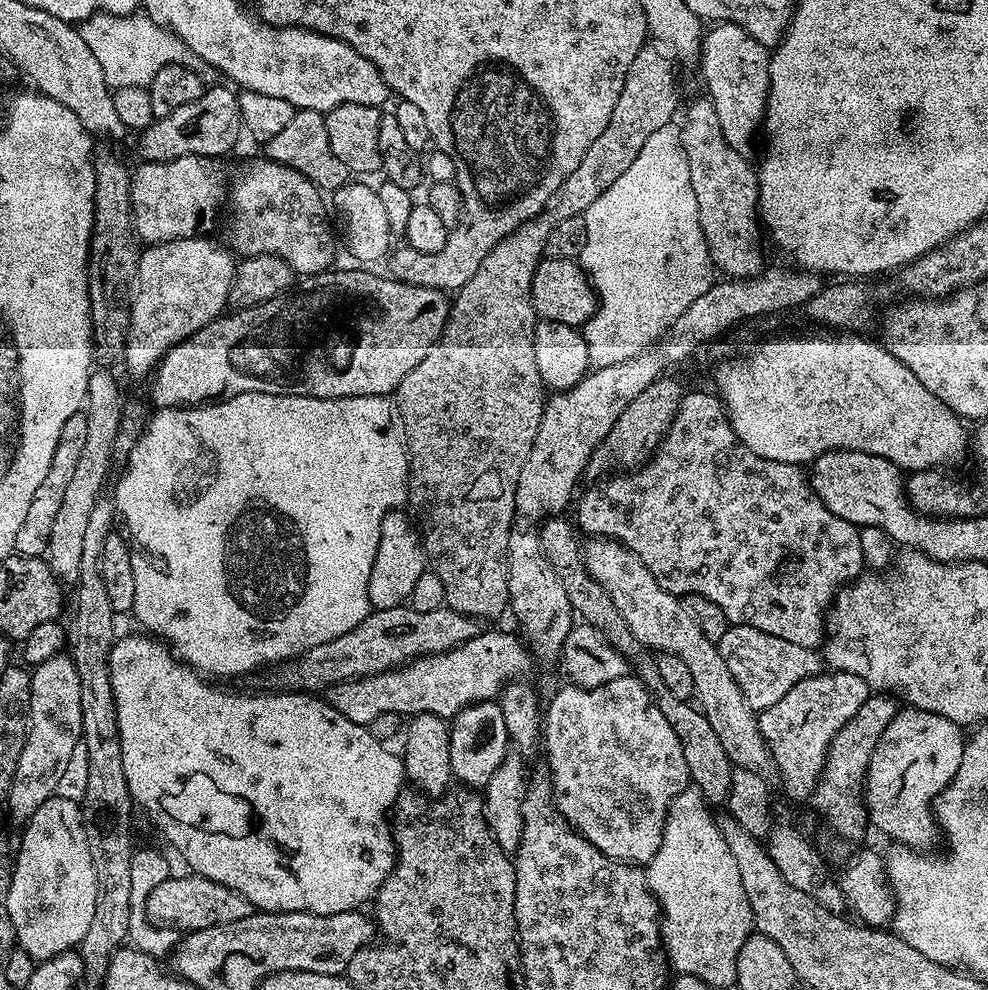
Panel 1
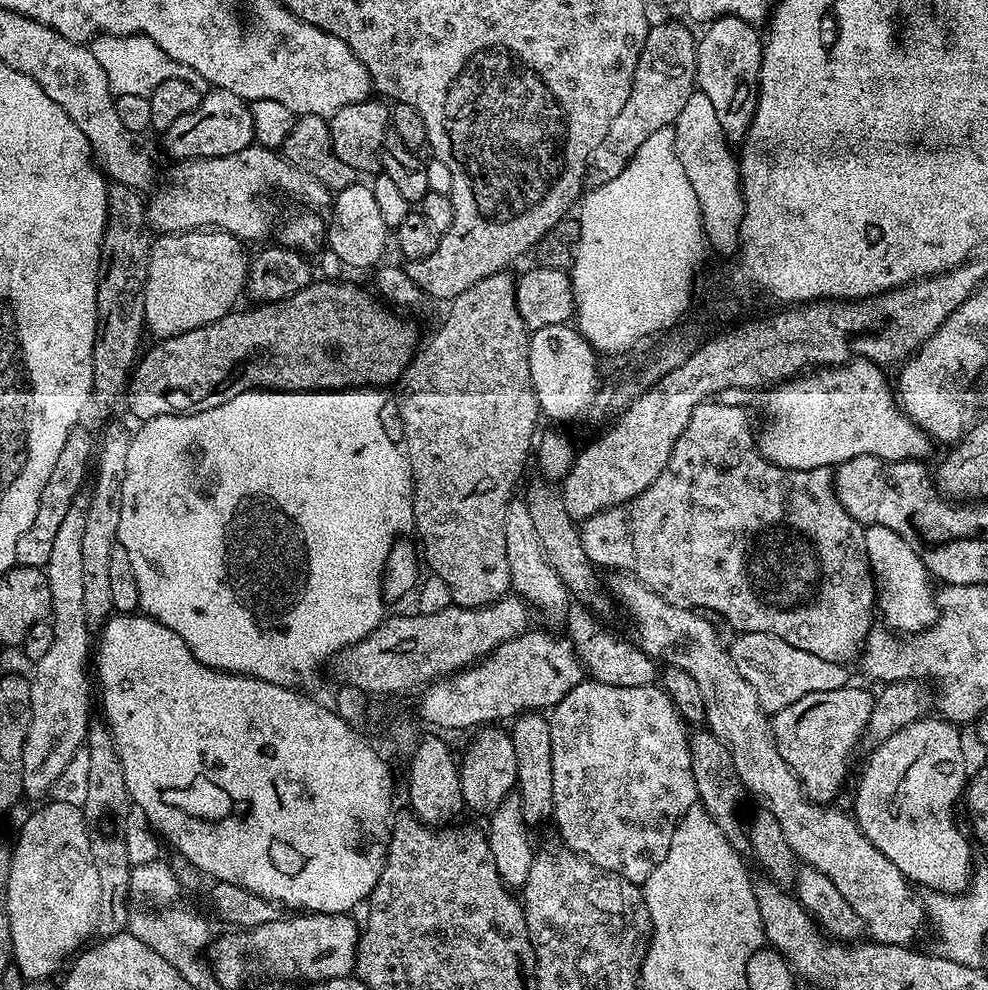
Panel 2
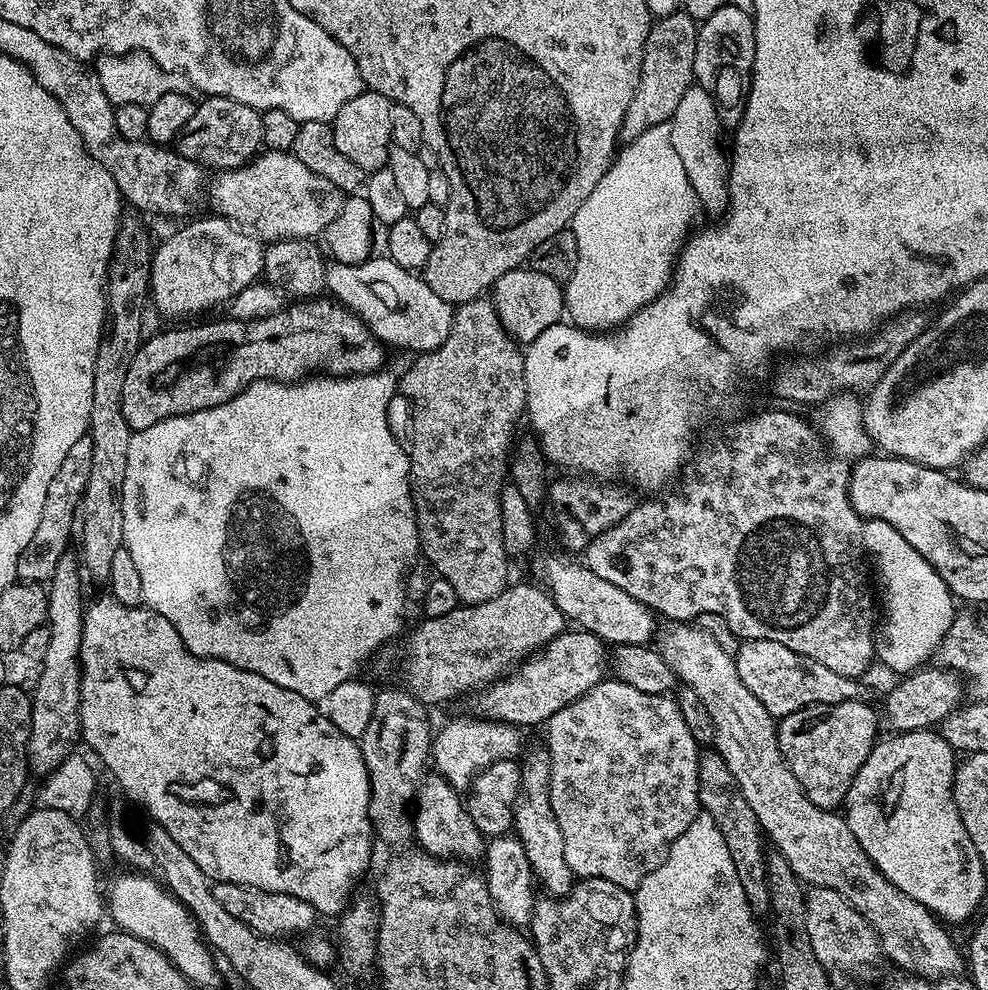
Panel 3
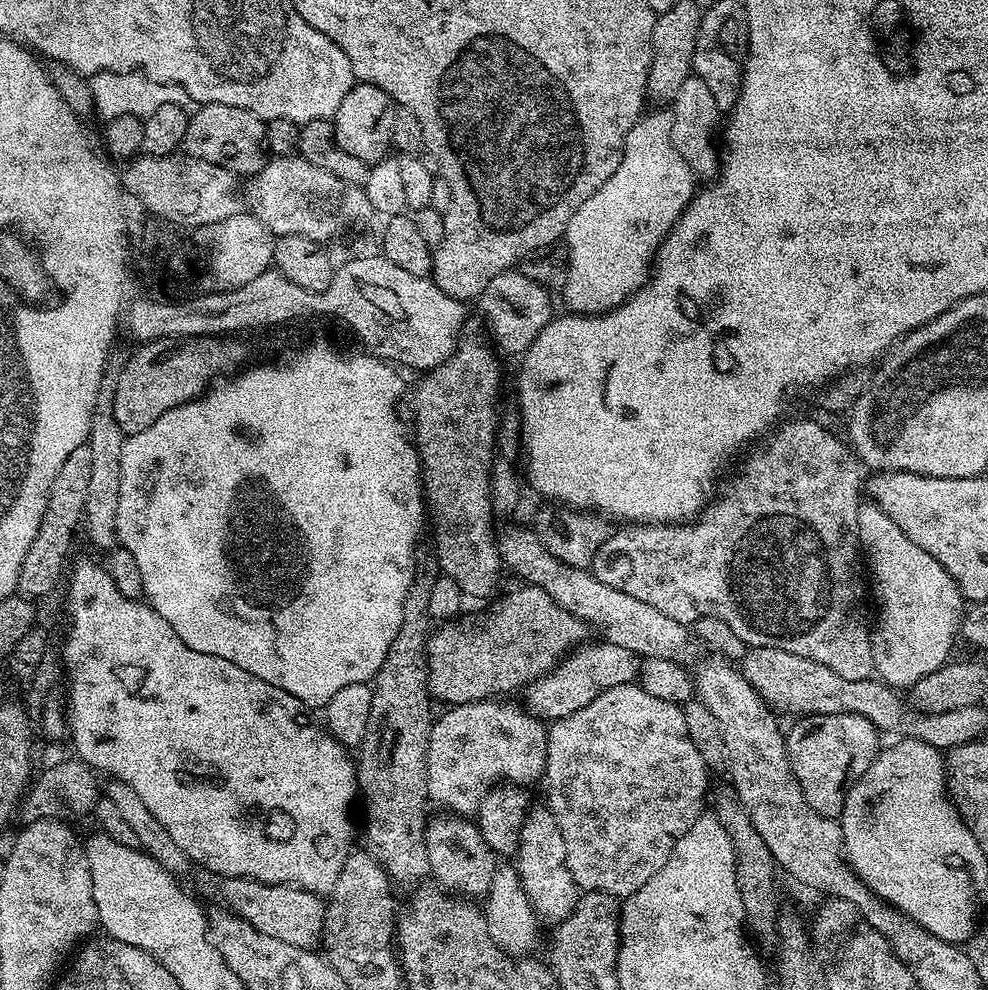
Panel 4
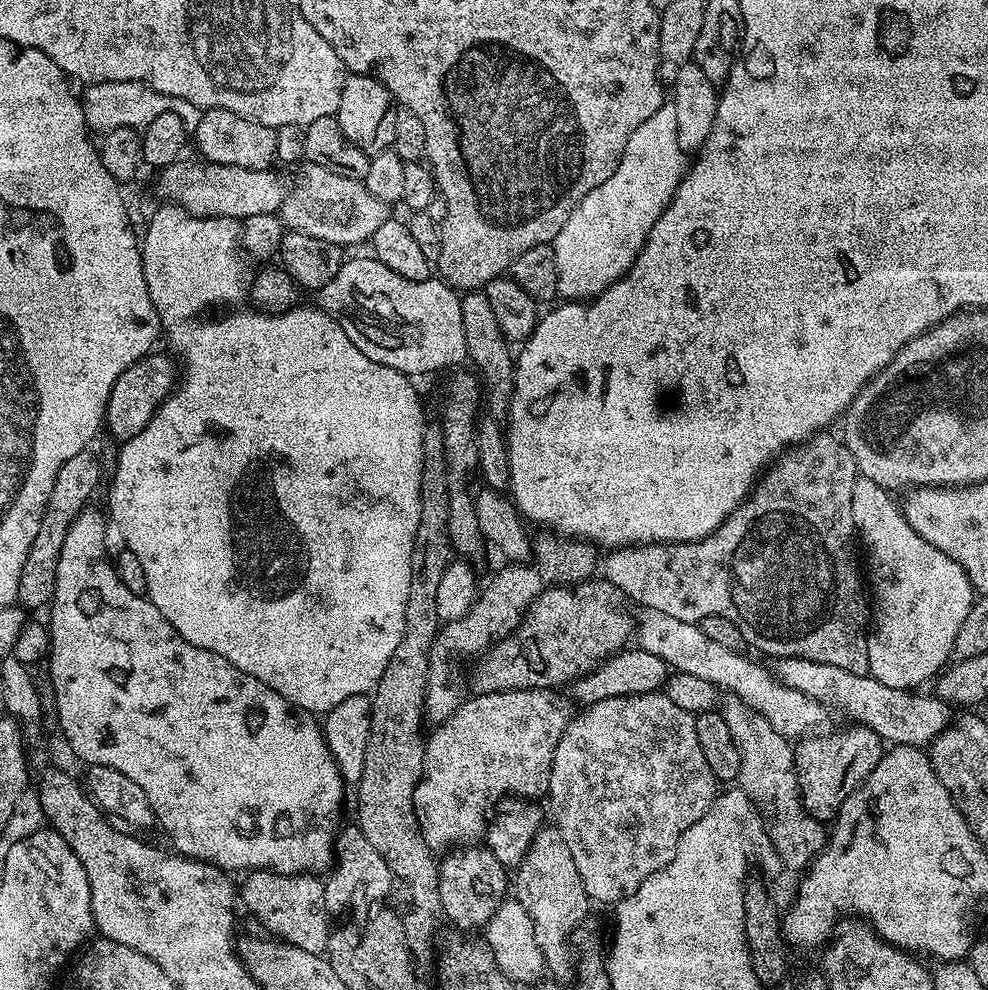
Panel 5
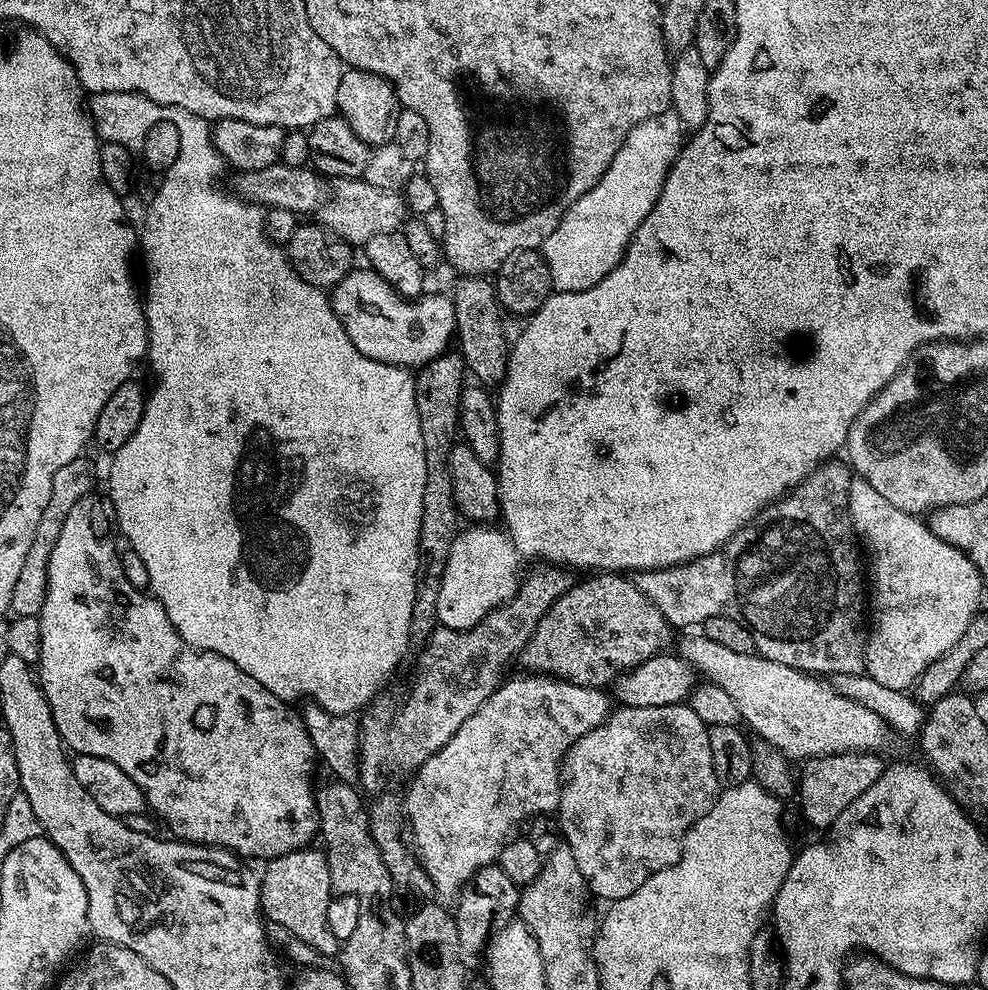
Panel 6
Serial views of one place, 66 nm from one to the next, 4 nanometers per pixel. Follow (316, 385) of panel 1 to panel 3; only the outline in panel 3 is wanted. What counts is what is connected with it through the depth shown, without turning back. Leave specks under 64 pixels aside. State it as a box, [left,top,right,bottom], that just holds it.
[122,298,385,432]

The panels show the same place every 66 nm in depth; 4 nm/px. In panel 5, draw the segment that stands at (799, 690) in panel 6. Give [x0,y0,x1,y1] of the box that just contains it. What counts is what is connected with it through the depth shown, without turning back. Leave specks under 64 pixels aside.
[634,608,826,738]

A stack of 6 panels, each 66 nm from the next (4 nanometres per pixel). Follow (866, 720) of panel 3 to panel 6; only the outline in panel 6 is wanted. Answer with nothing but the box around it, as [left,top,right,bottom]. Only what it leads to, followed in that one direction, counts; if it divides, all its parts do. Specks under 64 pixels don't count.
[798,752,886,830]

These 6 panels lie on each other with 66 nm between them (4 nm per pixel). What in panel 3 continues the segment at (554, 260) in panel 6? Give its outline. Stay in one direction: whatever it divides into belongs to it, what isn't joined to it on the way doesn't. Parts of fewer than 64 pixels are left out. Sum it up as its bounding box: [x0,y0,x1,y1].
[563,124,698,334]

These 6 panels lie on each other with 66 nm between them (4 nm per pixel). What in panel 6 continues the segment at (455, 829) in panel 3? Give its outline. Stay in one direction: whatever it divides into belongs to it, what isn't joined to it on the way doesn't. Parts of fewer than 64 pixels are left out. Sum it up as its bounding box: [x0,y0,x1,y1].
[454,864,521,966]

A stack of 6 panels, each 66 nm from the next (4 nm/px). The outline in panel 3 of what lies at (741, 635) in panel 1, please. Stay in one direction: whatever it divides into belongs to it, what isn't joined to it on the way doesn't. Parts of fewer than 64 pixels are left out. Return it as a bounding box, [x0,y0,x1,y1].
[735,640,864,718]

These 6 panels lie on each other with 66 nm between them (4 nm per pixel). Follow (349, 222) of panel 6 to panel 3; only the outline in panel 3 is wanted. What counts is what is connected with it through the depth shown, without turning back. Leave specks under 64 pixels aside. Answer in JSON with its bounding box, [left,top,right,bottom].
[206,151,346,241]

